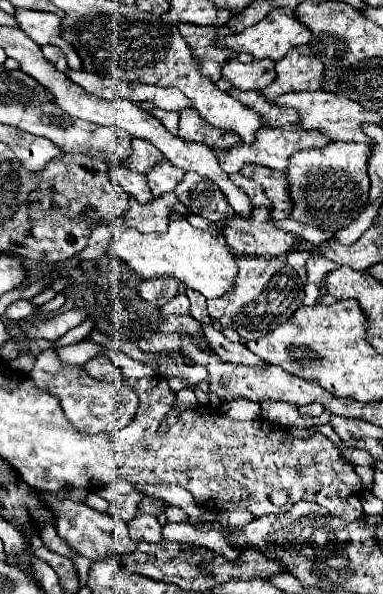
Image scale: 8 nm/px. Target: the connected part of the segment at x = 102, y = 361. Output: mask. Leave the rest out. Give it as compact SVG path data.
M97 355L97 357L89 359L83 367L85 367L85 371L89 371L91 377L99 377L99 379L105 379L105 381L117 381L117 379L121 381L121 379L125 379L119 365L111 363L103 355Z

